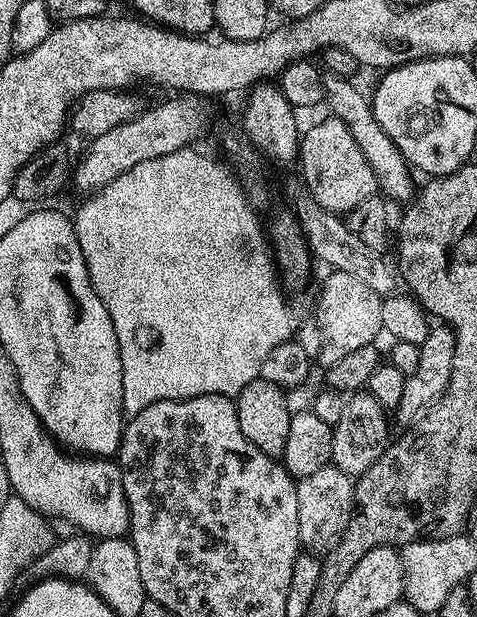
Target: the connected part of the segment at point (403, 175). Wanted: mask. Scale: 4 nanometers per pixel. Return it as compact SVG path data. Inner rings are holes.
M324 71L322 76L324 101L329 104L330 113L342 120L357 141L357 146L365 154L369 166L373 168L375 179L378 180L379 190L392 201L408 201L413 194L413 182L411 180L411 168L404 155L400 152L389 136L376 122L372 114L370 99L363 94L350 79L337 76L336 73Z

